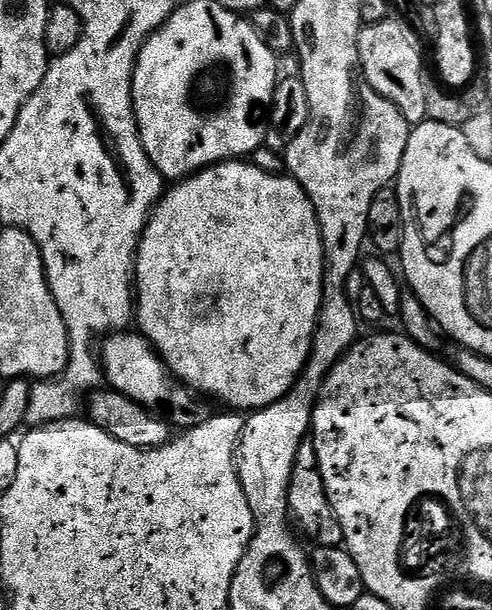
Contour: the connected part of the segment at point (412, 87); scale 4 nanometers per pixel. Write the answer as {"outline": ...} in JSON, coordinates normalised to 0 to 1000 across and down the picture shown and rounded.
{"outline":[[[791,26],[772,38],[742,41],[732,51],[728,66],[728,92],[732,110],[740,120],[740,130],[817,190],[829,198],[831,208],[854,207],[872,198],[866,180],[864,139],[860,128],[866,123],[862,113],[862,82],[854,77],[854,62],[813,30]]]}

